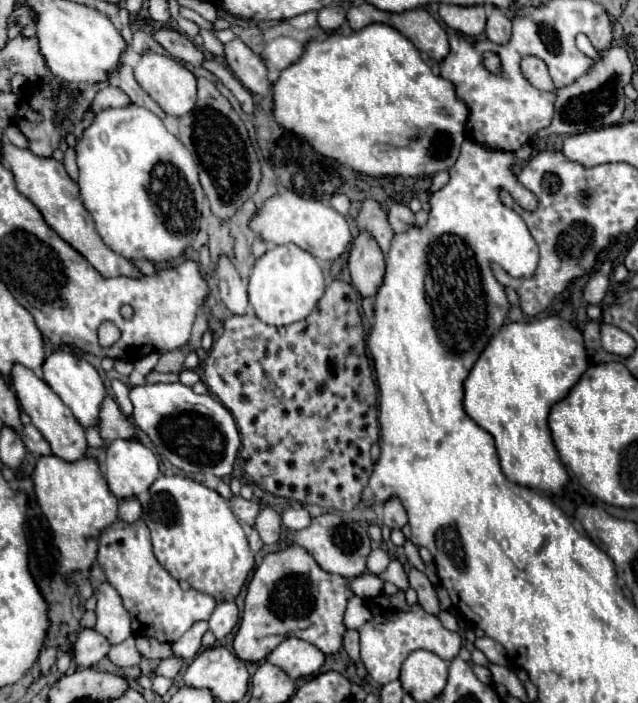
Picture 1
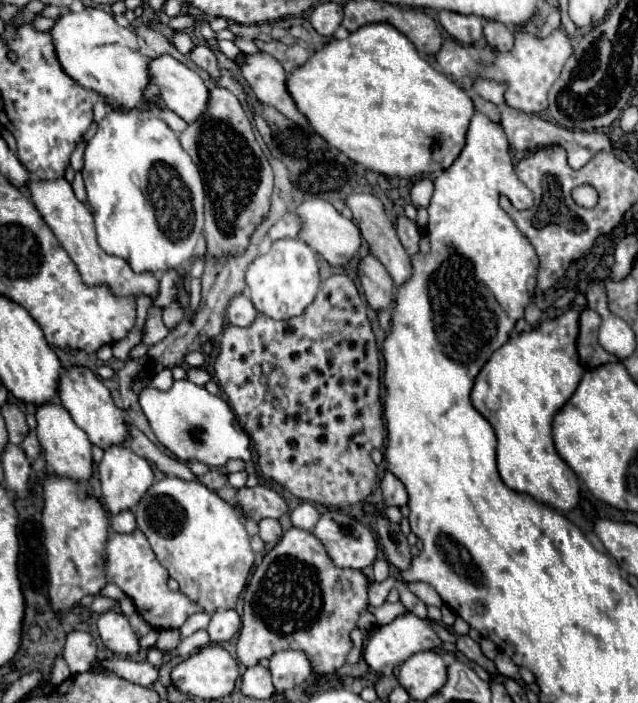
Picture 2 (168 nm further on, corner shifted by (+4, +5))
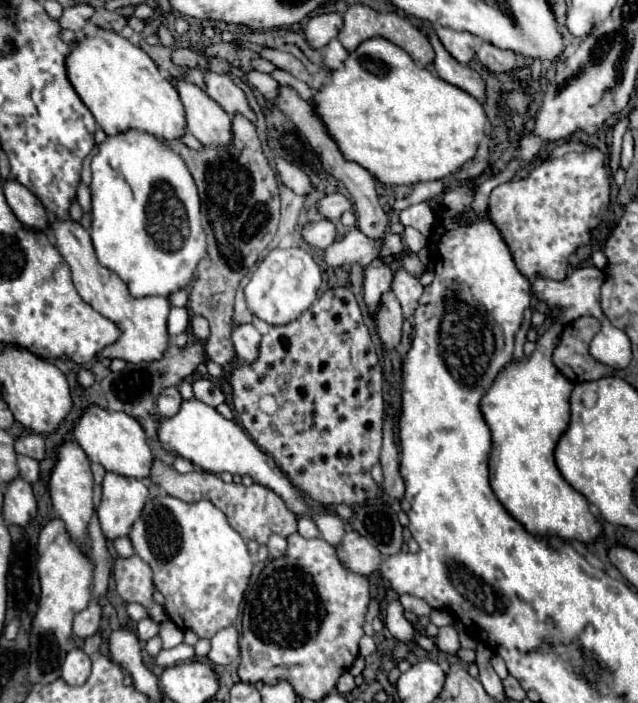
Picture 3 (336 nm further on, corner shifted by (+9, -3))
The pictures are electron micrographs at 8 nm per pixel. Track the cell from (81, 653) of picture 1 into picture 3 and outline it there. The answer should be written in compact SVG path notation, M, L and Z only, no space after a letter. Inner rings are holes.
M79 647L71 649L67 653L67 657L65 657L63 667L61 667L61 677L69 685L83 685L87 681L89 673L91 673L91 659L89 659L89 655L83 649L79 649Z

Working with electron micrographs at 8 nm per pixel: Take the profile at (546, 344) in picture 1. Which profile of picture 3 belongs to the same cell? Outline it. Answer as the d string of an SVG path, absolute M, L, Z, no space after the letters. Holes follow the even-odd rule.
M553 323L537 339L537 347L529 359L507 363L495 377L489 391L481 397L479 407L491 429L491 435L493 435L491 487L493 487L497 499L503 503L503 507L531 533L557 535L563 539L579 539L581 543L591 543L599 535L601 525L595 519L595 515L589 511L587 499L561 477L561 473L555 465L555 457L553 457L555 445L557 445L561 433L569 425L569 397L573 391L573 383L565 375L561 375L559 369L551 361L551 355L559 343L561 331L563 331L563 325Z

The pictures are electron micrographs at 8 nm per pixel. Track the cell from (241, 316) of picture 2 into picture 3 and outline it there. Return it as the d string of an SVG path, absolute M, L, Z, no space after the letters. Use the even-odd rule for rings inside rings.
M241 323L241 325L233 327L231 341L233 341L235 353L239 359L243 359L247 363L251 363L251 359L255 359L257 349L259 349L259 339L261 339L261 333L251 323Z

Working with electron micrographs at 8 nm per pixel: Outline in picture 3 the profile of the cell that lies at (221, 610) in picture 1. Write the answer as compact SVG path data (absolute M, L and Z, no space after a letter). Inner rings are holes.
M225 627L221 631L217 631L211 639L211 651L209 651L209 659L217 665L229 665L239 657L239 645L237 645L237 629Z

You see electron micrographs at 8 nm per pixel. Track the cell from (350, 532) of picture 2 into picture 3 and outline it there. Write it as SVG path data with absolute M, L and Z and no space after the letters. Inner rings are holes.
M347 531L337 545L339 561L359 575L371 575L379 567L379 551L357 531Z

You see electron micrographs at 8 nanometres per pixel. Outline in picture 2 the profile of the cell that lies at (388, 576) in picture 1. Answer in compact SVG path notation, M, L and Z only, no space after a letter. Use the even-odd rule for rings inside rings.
M408 583L408 589L418 597L422 599L426 605L436 605L436 607L442 607L444 601L440 599L440 595L426 583Z

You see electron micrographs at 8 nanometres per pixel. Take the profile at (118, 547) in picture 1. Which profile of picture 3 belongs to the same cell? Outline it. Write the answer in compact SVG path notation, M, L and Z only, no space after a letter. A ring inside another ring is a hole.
M139 555L131 557L117 557L113 561L113 579L115 579L115 589L121 595L123 601L127 603L139 603L147 607L149 617L155 623L165 623L169 621L165 607L153 601L153 571L139 559Z

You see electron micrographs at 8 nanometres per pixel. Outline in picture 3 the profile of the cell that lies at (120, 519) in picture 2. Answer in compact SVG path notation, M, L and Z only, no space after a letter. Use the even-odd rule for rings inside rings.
M127 535L113 539L113 547L119 553L119 557L131 557L133 555L133 545L131 545L131 539Z

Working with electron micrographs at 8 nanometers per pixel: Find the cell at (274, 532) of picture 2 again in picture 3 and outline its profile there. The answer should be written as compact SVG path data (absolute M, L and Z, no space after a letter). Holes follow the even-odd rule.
M271 535L269 541L267 541L267 549L269 549L269 557L275 559L275 557L281 557L285 553L285 547L287 547L287 541L279 535Z

